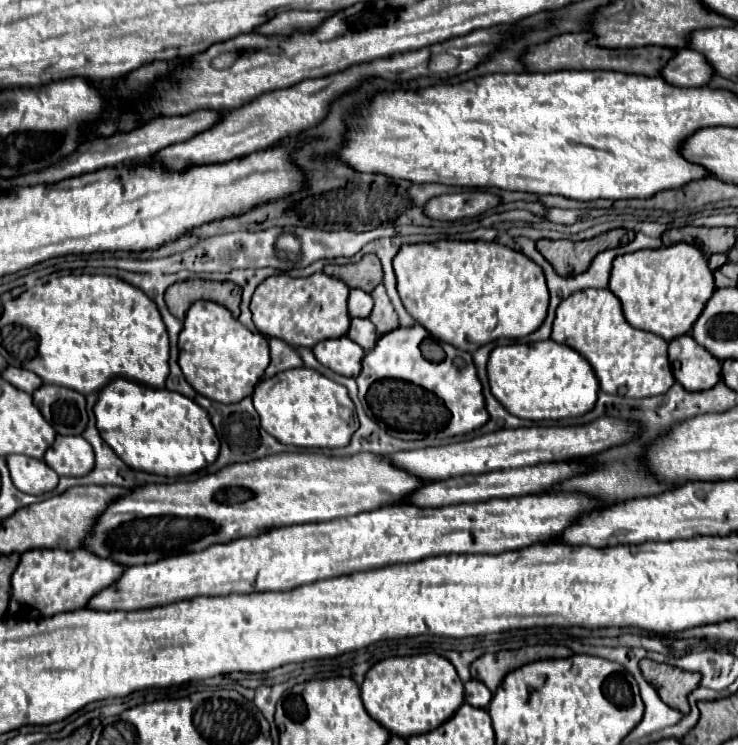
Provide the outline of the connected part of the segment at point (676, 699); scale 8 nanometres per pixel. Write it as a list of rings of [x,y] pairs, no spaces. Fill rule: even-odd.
[[[645,663],[641,665],[643,677],[657,689],[663,703],[669,707],[687,713],[687,695],[699,687],[701,675],[699,673],[687,673],[683,669],[665,665],[665,663]]]

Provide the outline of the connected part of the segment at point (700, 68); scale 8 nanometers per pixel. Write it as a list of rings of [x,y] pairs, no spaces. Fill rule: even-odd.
[[[681,49],[661,71],[661,77],[667,83],[677,87],[701,87],[707,85],[715,75],[715,69],[705,59],[703,53],[693,49]]]

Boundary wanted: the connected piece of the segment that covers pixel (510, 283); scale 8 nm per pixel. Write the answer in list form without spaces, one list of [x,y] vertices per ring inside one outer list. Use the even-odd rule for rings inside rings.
[[[440,240],[403,245],[393,269],[399,297],[411,317],[429,333],[469,353],[499,337],[529,335],[547,315],[549,291],[543,269],[501,243]]]

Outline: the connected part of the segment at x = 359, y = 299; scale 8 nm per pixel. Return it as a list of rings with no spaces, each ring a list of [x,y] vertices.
[[[361,289],[349,291],[349,315],[351,317],[369,317],[371,309],[373,309],[373,299],[369,293]]]

